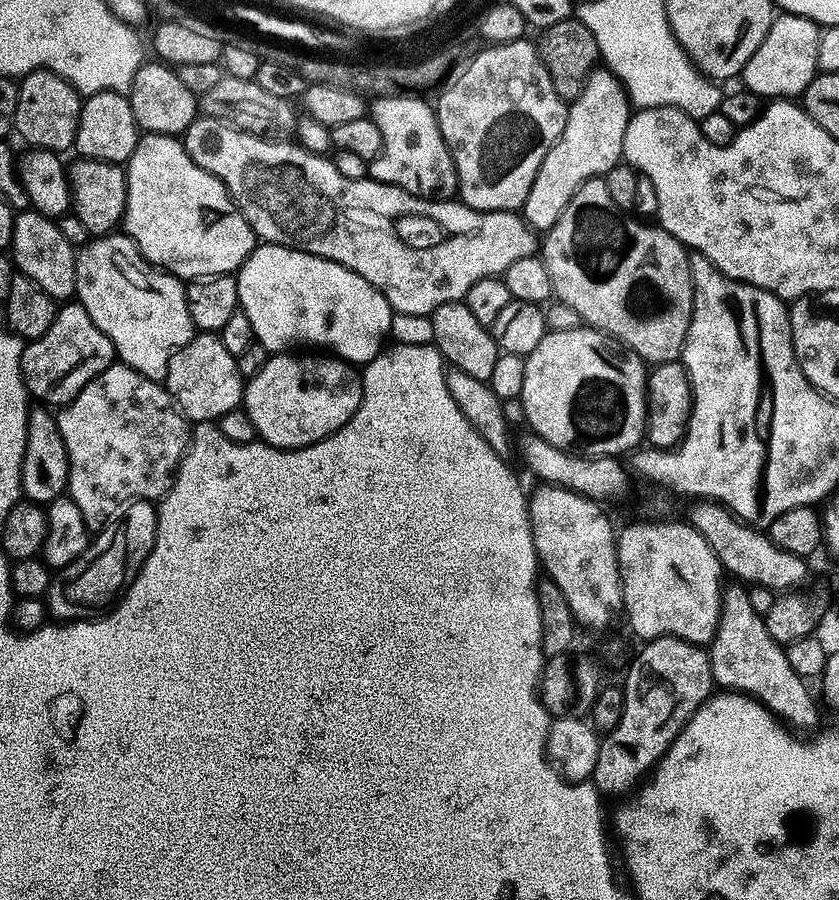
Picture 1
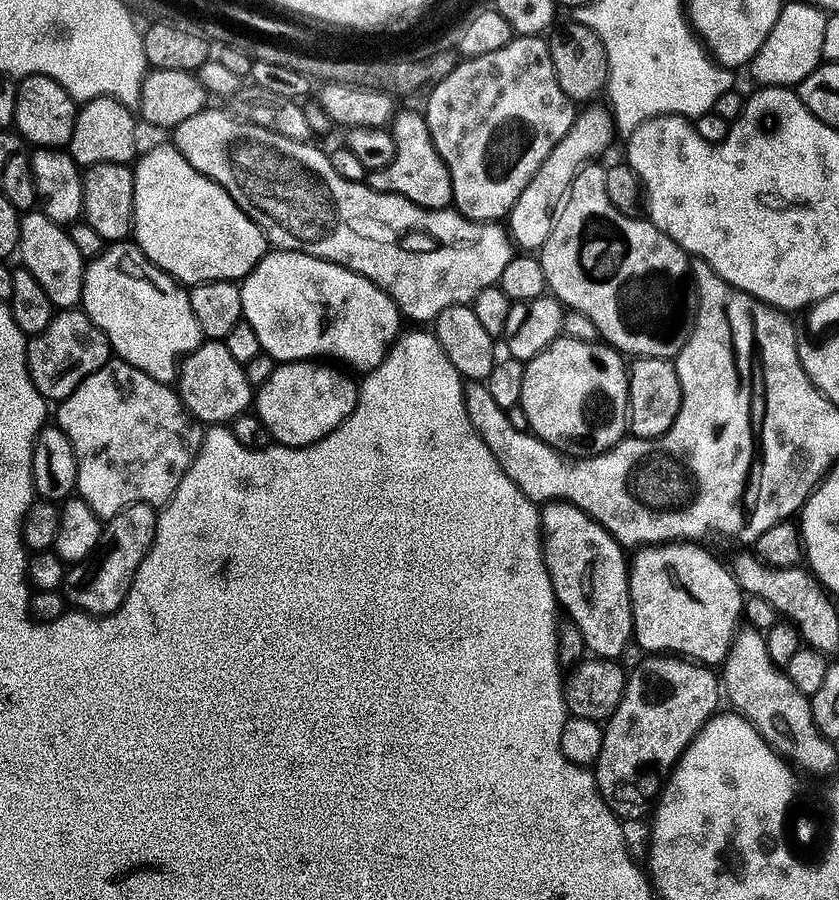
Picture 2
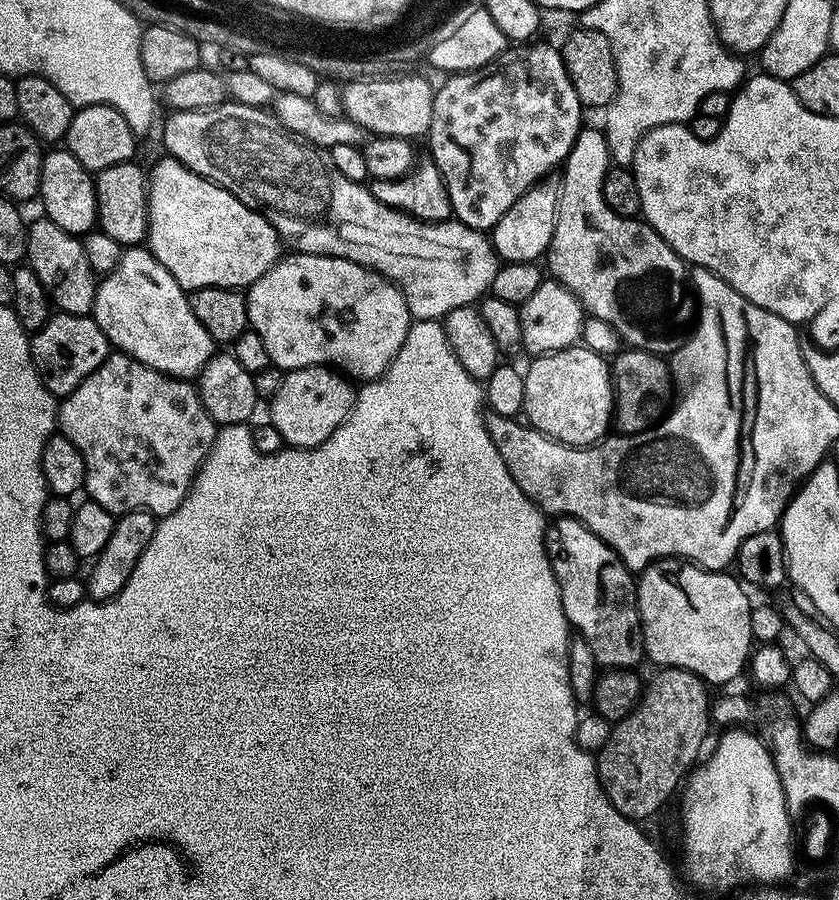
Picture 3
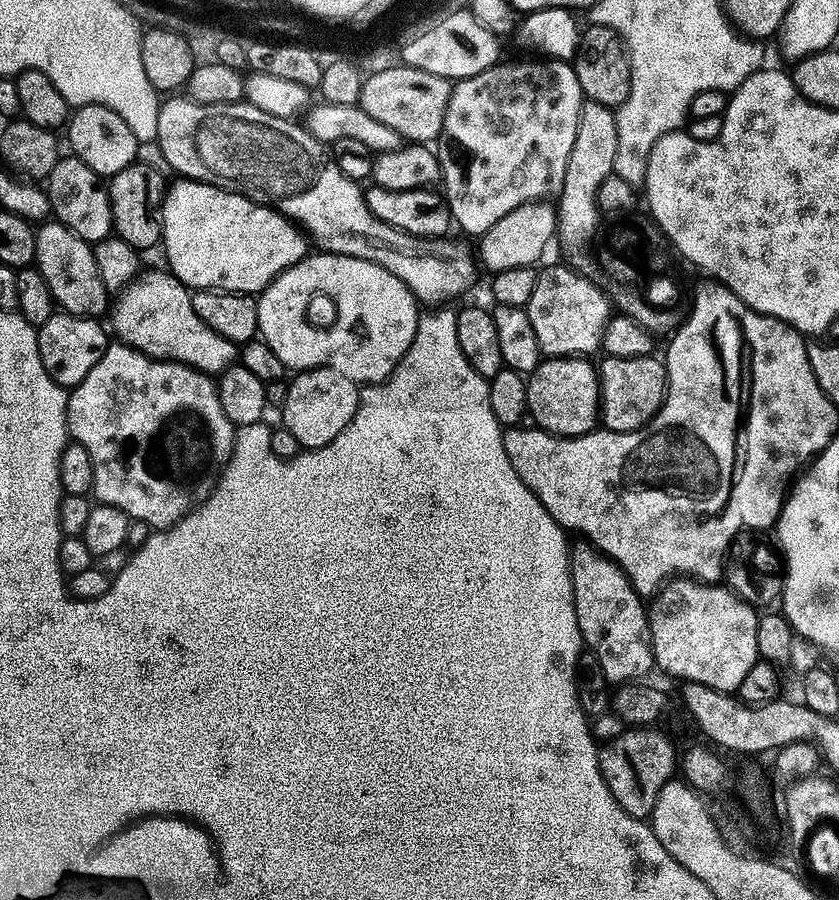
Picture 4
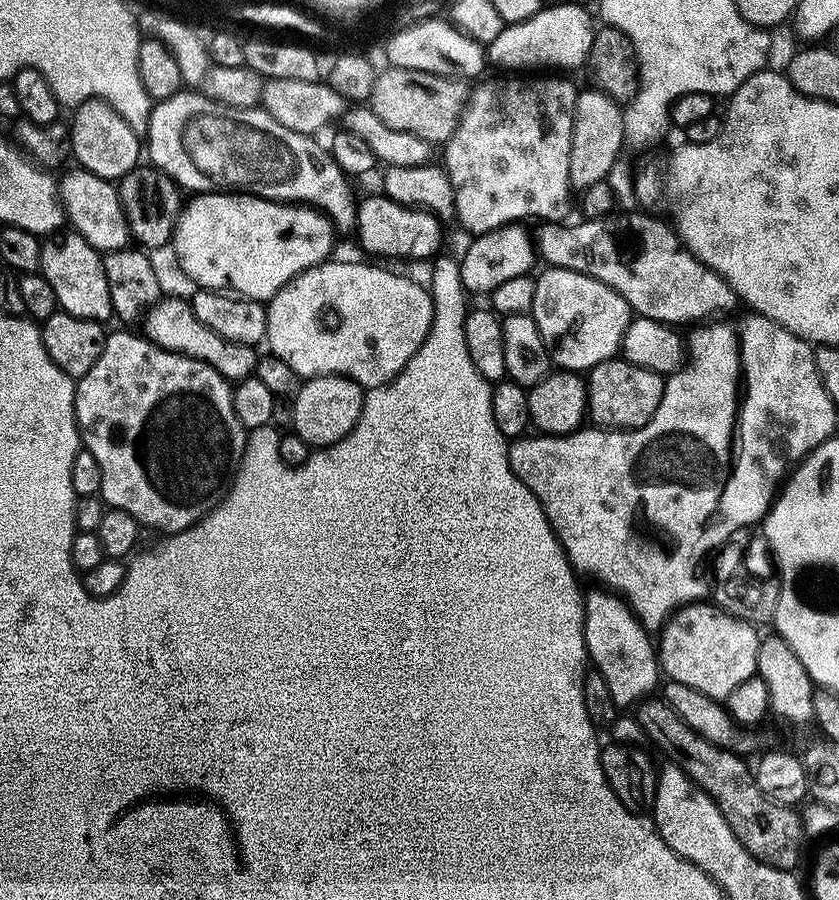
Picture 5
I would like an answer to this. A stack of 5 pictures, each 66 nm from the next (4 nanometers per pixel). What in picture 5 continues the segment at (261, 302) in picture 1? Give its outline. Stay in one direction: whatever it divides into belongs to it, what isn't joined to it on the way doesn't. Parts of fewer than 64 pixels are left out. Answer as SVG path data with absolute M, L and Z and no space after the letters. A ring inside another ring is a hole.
M325 262L319 264L317 268L311 268L309 272L303 272L298 279L287 284L277 296L267 305L268 309L268 338L266 341L271 355L282 358L290 370L294 370L301 378L315 378L317 376L349 376L354 382L358 382L366 390L381 388L392 381L397 380L406 370L410 358L422 350L426 338L432 329L434 322L434 310L436 306L432 300L431 291L420 284L415 284L412 280L407 280L404 276L399 276L396 272L387 272L384 268L371 268L368 264L332 264Z

